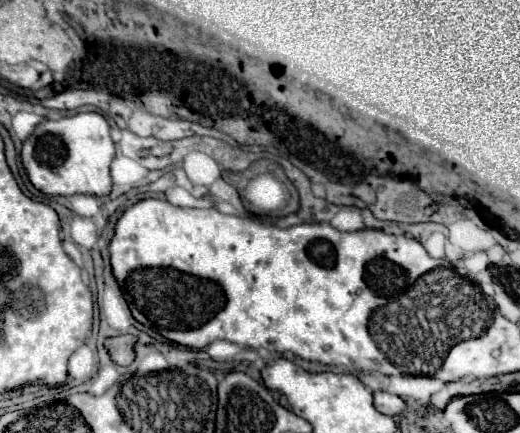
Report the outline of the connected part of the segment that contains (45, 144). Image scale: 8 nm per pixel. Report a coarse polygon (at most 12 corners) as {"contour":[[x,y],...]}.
{"contour":[[103,114],[45,120],[23,142],[51,196],[111,194]]}

